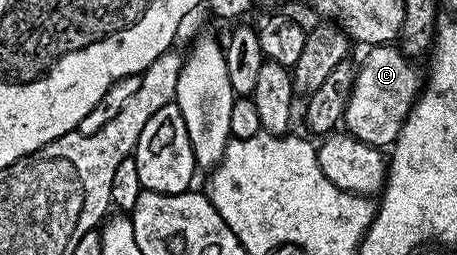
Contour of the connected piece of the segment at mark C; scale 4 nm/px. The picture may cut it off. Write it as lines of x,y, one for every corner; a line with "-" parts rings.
397,44
375,45
365,50
366,58
362,61
362,66
357,66
354,75
354,86
348,99
346,116
344,118
344,129
349,136
357,141
362,141
366,145
375,147
390,147
398,140
400,131
412,111
412,107
418,102
418,95
422,91
424,84
423,74
418,74
418,69
411,58
405,57

